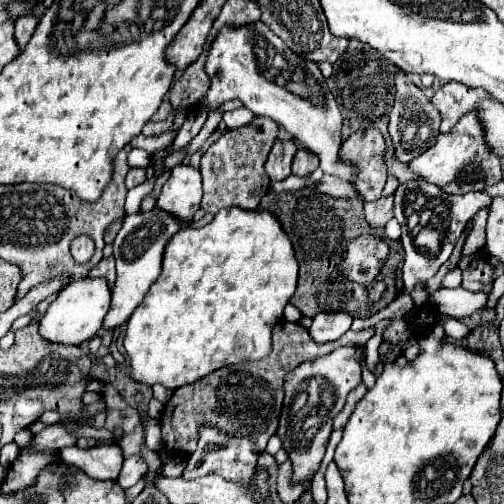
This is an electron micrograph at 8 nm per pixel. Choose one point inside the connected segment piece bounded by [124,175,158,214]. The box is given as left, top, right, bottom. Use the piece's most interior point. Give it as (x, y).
(135, 196)

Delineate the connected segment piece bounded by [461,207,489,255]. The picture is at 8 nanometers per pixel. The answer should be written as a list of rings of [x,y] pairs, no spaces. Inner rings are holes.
[[[483,207],[483,209],[479,209],[479,213],[473,217],[473,227],[471,227],[467,239],[465,239],[463,245],[461,245],[461,255],[473,255],[473,253],[477,253],[481,247],[485,247],[487,215],[489,215],[489,209]]]

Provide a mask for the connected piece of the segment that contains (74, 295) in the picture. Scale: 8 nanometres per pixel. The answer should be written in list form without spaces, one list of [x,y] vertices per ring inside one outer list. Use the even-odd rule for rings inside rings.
[[[85,277],[85,279],[73,281],[59,291],[57,299],[49,305],[47,313],[39,319],[39,335],[55,343],[81,345],[83,341],[95,337],[97,331],[103,327],[103,317],[109,309],[109,301],[111,301],[111,289],[107,285],[107,279]]]

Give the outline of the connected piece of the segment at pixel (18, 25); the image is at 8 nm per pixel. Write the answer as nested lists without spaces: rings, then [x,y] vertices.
[[[19,17],[19,21],[15,21],[15,41],[17,41],[19,49],[23,49],[27,45],[37,23],[39,23],[37,17]]]

